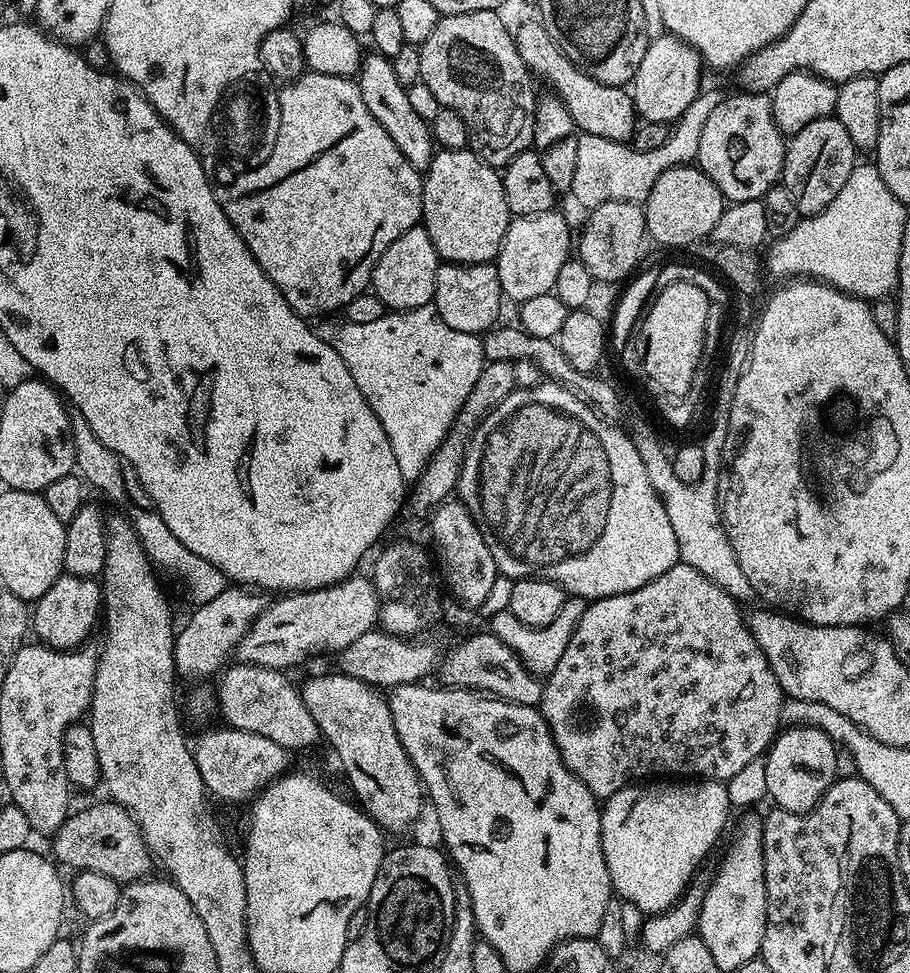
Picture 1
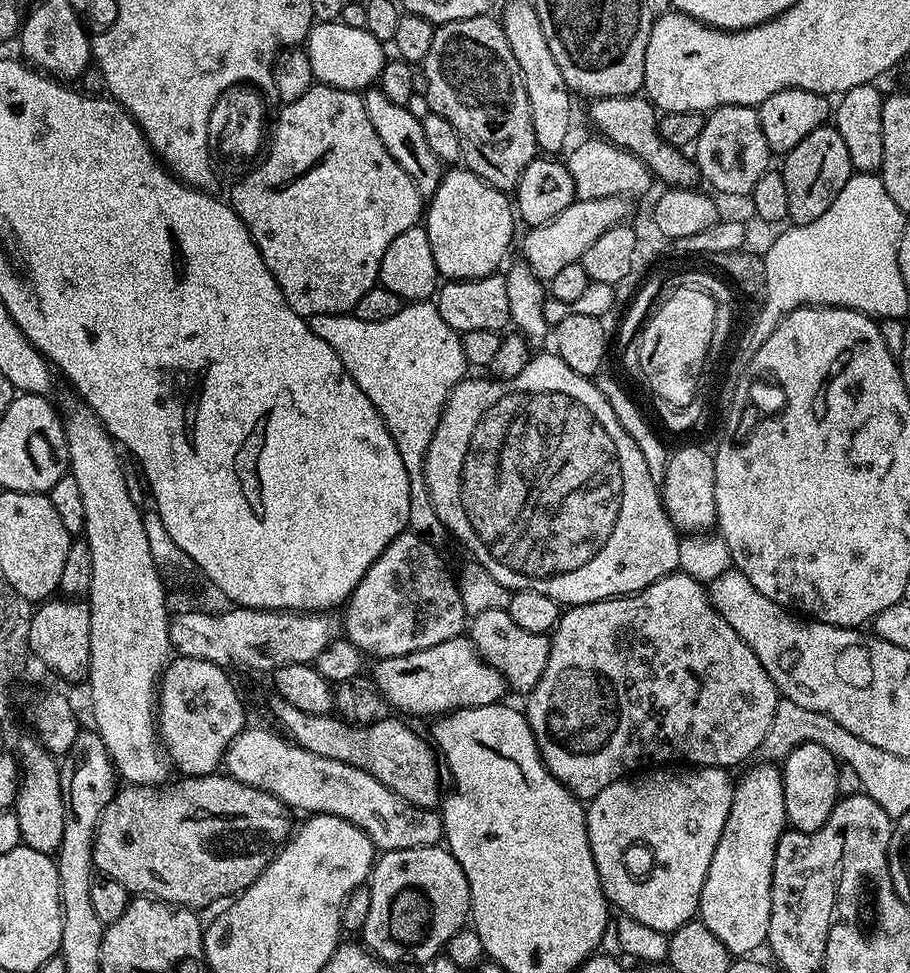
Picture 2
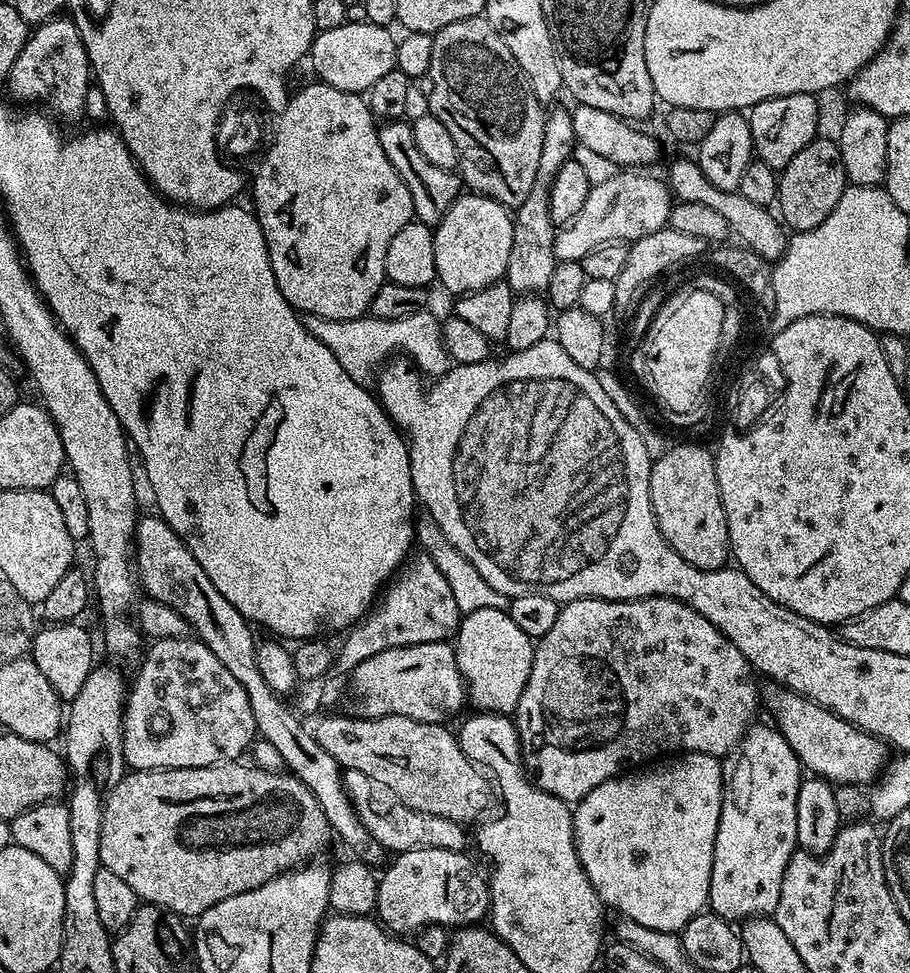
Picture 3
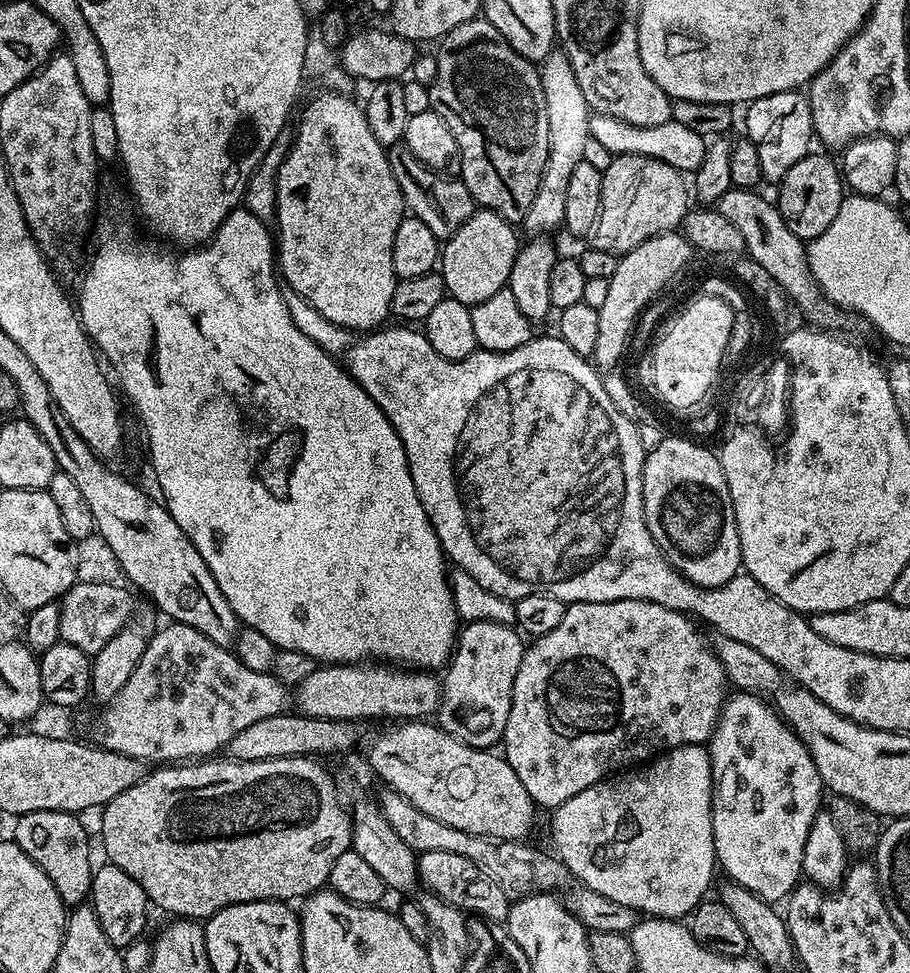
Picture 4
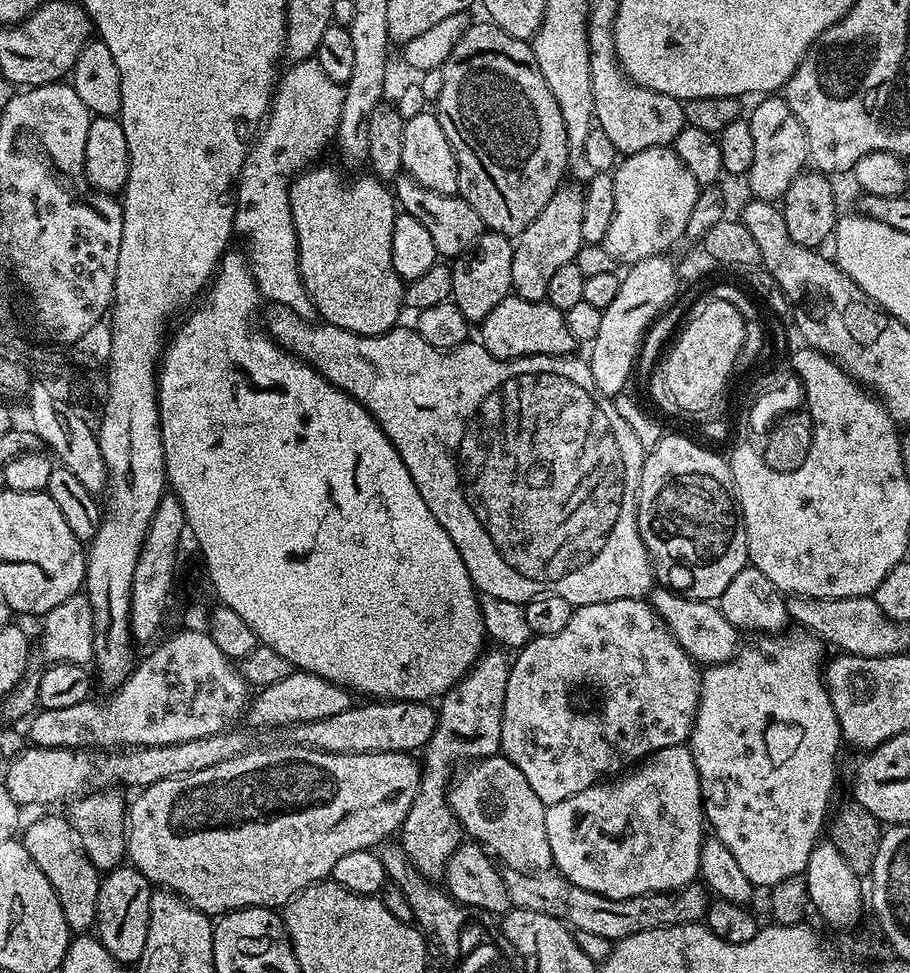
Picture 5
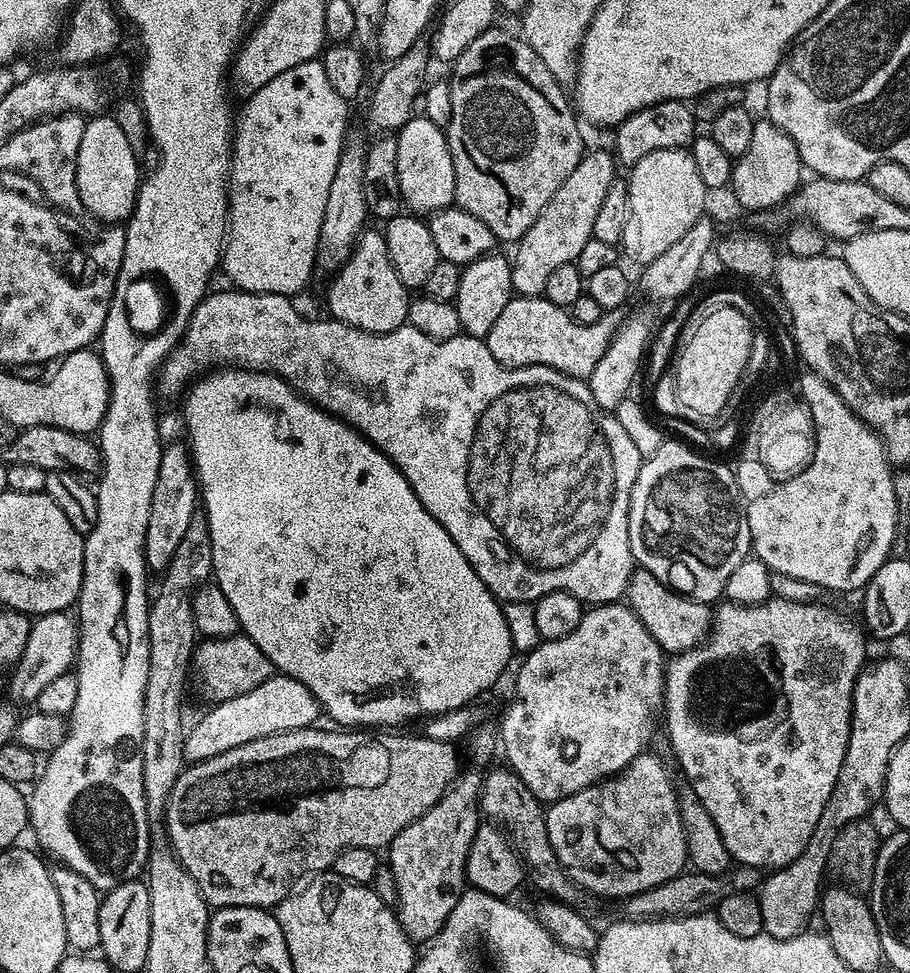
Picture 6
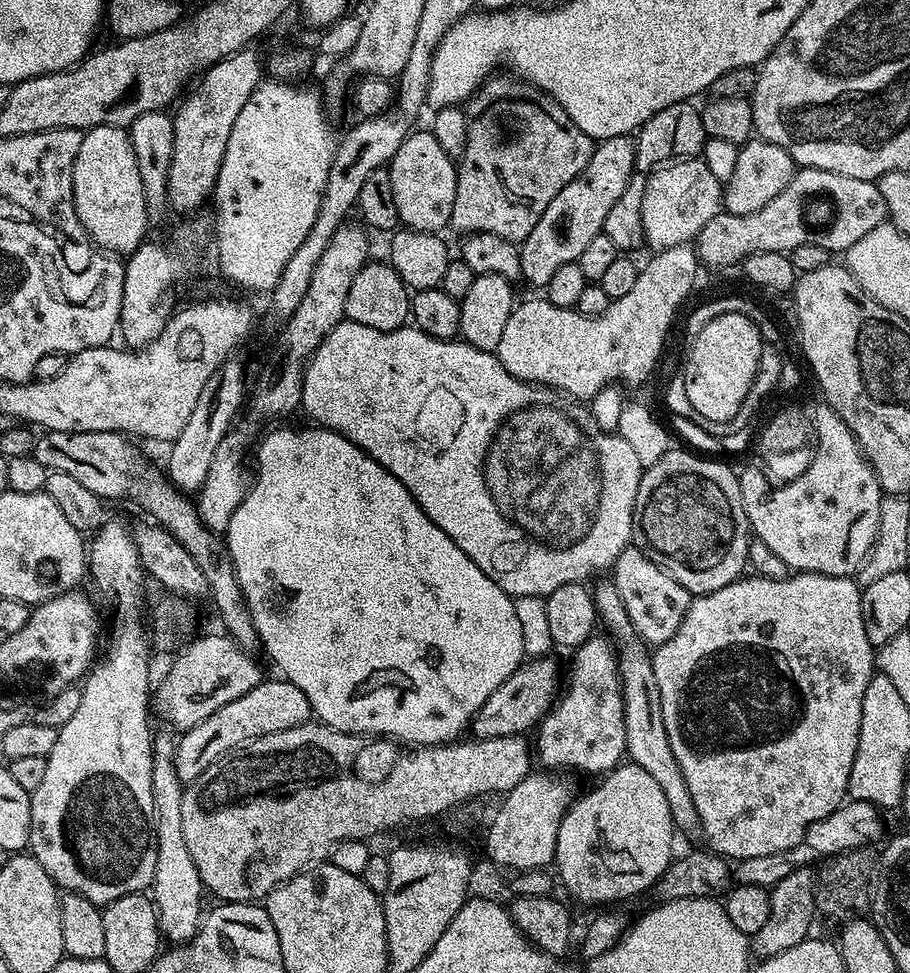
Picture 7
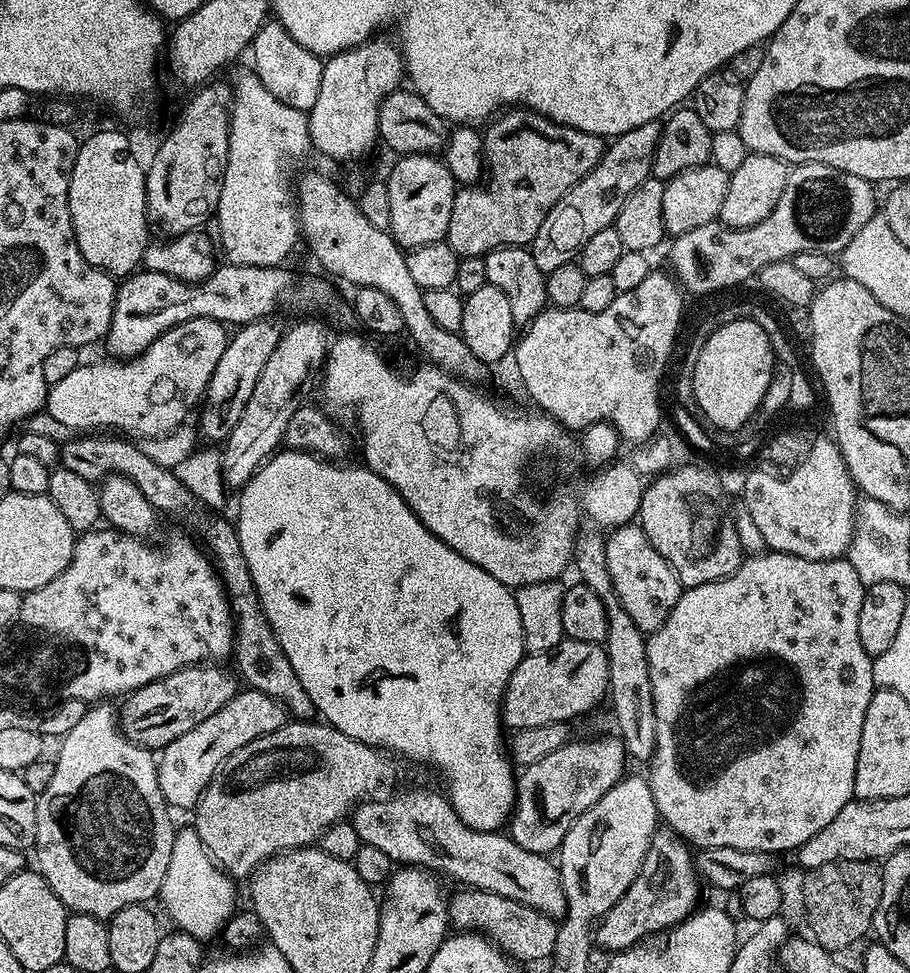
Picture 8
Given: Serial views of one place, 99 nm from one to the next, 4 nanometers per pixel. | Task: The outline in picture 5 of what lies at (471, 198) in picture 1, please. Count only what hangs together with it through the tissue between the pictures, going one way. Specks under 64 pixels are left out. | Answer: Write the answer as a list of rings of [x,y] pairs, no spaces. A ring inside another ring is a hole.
[[[485,230],[475,244],[463,252],[461,256],[455,257],[452,264],[454,274],[454,286],[452,287],[453,304],[466,314],[470,322],[479,322],[502,302],[512,292],[512,249],[513,241],[501,234],[501,232],[490,232]]]

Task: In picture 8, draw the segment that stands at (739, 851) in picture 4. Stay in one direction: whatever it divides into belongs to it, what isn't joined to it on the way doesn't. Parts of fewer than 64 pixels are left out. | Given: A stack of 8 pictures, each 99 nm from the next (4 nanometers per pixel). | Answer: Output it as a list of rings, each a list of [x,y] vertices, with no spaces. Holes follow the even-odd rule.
[[[765,550],[756,556],[741,559],[740,565],[726,578],[699,584],[693,588],[684,588],[678,602],[674,602],[674,610],[662,622],[657,632],[647,637],[648,661],[650,662],[650,686],[654,686],[654,718],[656,719],[656,749],[650,761],[652,773],[646,779],[656,810],[661,821],[664,820],[669,829],[689,845],[703,850],[712,847],[733,847],[736,850],[764,851],[773,854],[779,852],[795,853],[802,842],[810,842],[818,830],[825,828],[838,815],[838,810],[846,806],[855,797],[854,778],[858,770],[858,750],[862,746],[862,722],[866,722],[866,706],[870,706],[870,698],[874,691],[872,683],[873,657],[862,650],[862,638],[858,638],[858,614],[862,610],[862,598],[865,586],[859,581],[858,573],[846,558],[838,560],[811,560],[798,558],[794,554]],[[752,652],[780,652],[780,656],[788,656],[796,668],[800,668],[800,676],[804,676],[804,692],[808,692],[808,700],[804,700],[804,716],[800,716],[800,724],[780,740],[780,744],[772,744],[772,748],[764,748],[764,752],[756,752],[756,756],[748,756],[748,760],[740,760],[736,768],[728,768],[724,772],[724,780],[720,784],[712,784],[712,788],[704,788],[704,792],[696,792],[692,784],[684,784],[680,780],[680,772],[676,772],[676,756],[672,756],[672,720],[676,720],[676,708],[680,708],[680,700],[684,700],[684,692],[700,680],[700,676],[708,676],[708,672],[716,672],[716,668],[724,668],[728,660],[736,660],[736,656],[752,656]]]

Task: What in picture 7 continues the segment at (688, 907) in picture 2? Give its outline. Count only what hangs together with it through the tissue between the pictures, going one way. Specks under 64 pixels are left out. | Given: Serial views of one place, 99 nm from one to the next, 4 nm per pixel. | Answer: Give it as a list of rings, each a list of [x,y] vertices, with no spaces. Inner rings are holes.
[[[631,762],[621,763],[619,766],[613,768],[611,772],[607,773],[601,780],[604,781],[597,788],[590,789],[581,800],[580,797],[573,799],[572,804],[568,808],[568,813],[562,818],[562,822],[558,826],[554,868],[560,871],[560,880],[568,887],[569,894],[577,896],[582,903],[612,906],[630,895],[638,895],[644,892],[666,871],[668,865],[674,860],[674,853],[672,854],[674,829],[672,827],[672,819],[670,818],[670,806],[666,806],[666,794],[662,794],[662,786],[658,786],[658,782],[654,782],[654,778],[650,778],[650,774],[646,774],[646,770],[642,770],[642,766]]]

